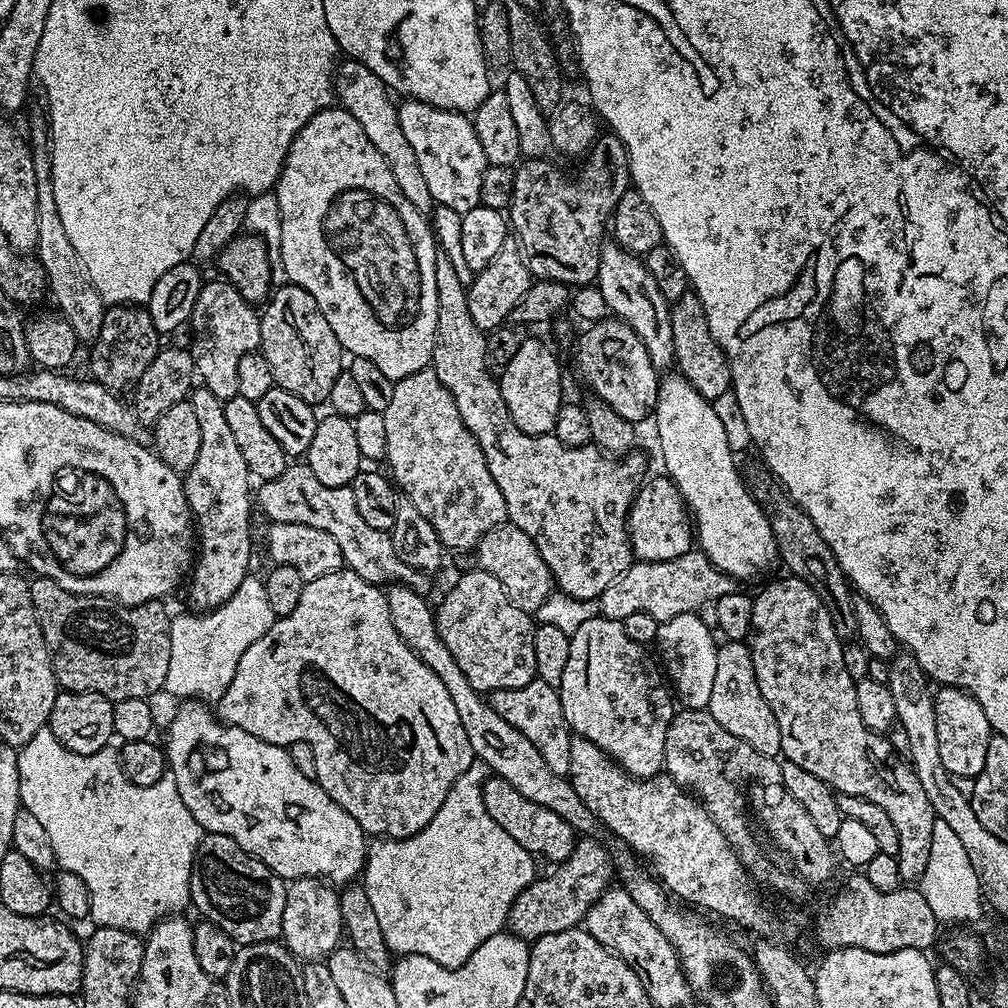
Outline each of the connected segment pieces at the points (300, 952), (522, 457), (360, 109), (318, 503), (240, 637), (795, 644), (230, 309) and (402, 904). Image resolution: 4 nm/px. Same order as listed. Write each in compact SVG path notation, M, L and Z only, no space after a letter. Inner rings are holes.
M319 877L291 881L287 886L286 905L282 914L281 939L285 948L302 962L318 962L325 959L343 937L342 912L337 889Z
M440 250L436 254L434 286L438 286L438 326L430 367L438 374L442 386L450 390L454 404L458 406L458 414L462 414L462 422L466 422L478 446L482 446L486 466L490 466L490 474L494 474L494 482L498 482L502 498L506 498L508 520L516 524L518 530L530 534L559 591L574 599L597 599L606 590L606 586L615 584L634 563L626 525L632 499L636 497L642 483L640 475L644 472L643 458L637 454L613 458L601 452L593 443L571 448L558 442L554 435L531 436L518 430L518 426L514 426L514 418L510 418L510 410L506 410L499 379L488 367L485 329L474 326L474 318L470 318L467 287L457 277L454 264L445 251Z
M351 58L341 59L334 73L334 96L339 107L345 108L347 112L354 114L354 118L358 118L358 126L366 130L366 138L370 138L370 142L374 142L375 148L378 149L378 154L386 158L390 174L394 174L398 190L402 190L402 194L410 198L410 206L422 213L431 213L434 201L430 186L426 186L426 178L418 167L418 157L414 155L410 141L406 139L406 134L402 134L402 126L396 113L397 101L390 89L378 78L378 74L374 74L374 70L370 70L362 62Z
M292 462L278 478L265 480L254 492L254 504L269 517L271 523L294 522L302 526L314 526L314 530L326 530L334 542L338 542L338 550L342 550L345 565L371 584L388 586L393 582L404 584L415 592L427 593L429 577L416 568L411 568L397 554L396 547L389 533L374 530L358 514L358 506L354 506L354 490L322 486L318 478L309 470L307 463Z
M255 574L245 576L242 584L234 590L234 594L230 594L230 598L226 598L226 602L222 602L218 607L205 611L203 614L192 615L196 616L173 615L171 617L170 670L166 670L163 691L169 692L172 696L180 696L179 698L195 698L201 702L219 702L226 686L230 686L230 682L234 678L234 670L238 670L238 662L242 660L242 654L246 654L246 650L250 646L254 646L254 642L258 642L258 638L262 638L262 634L266 634L266 630L270 630L270 626L274 626L277 617L270 602L266 599L263 579L259 575L256 577Z
M784 574L781 580L770 581L760 593L755 593L752 596L752 629L748 632L746 643L754 662L754 674L758 678L758 690L762 690L762 698L766 698L770 710L774 710L774 718L778 718L778 731L782 733L780 751L783 759L794 762L794 766L802 766L802 770L810 770L810 774L822 778L822 782L829 784L839 795L857 796L863 800L874 802L874 806L882 806L882 810L886 810L886 814L890 814L890 822L894 822L894 830L898 830L898 854L895 857L898 862L901 881L919 881L920 875L926 870L926 861L930 858L930 838L934 835L936 815L930 806L930 798L926 798L926 790L922 790L922 782L918 782L918 778L913 774L911 767L896 755L887 735L870 730L864 725L862 718L858 718L856 681L850 678L850 674L846 674L846 662L842 662L844 644L834 630L834 622L830 622L830 614L826 614L826 606L822 606L822 598L818 598L818 594L814 594L814 590L810 590L810 586L806 586L806 582L802 582L797 576L791 574Z
M223 278L201 283L200 293L190 313L192 320L192 366L199 383L220 400L236 396L238 361L242 354L254 352L260 346L260 317L257 309L238 294L233 284Z
M473 759L472 765L450 786L450 794L446 794L446 802L438 806L438 814L434 814L422 831L405 840L376 838L368 844L362 883L382 925L382 938L386 938L389 953L420 954L447 968L462 966L486 938L505 931L518 894L538 878L537 857L518 846L518 842L486 814L482 788L489 775L486 762Z

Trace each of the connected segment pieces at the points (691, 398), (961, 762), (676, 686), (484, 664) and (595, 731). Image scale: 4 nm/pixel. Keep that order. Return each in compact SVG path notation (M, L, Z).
M664 374L659 377L658 398L656 399L656 436L660 439L660 456L664 459L663 471L669 480L676 483L684 506L688 509L694 525L694 540L699 551L716 567L732 577L733 581L752 580L760 576L773 563L777 563L776 539L764 506L756 499L753 489L744 485L740 472L736 469L737 457L726 442L726 430L718 414L714 414L712 401L702 398L694 386L682 375Z
M940 686L934 692L934 722L938 722L938 755L953 778L974 778L986 762L986 746L994 735L982 706L962 688Z
M683 612L661 623L656 635L656 644L664 655L662 668L670 681L675 699L679 703L681 700L685 709L707 709L710 694L714 690L714 673L718 670L718 640L713 629L707 628L696 612Z
M479 566L473 568L473 572L462 573L444 601L435 605L438 634L446 642L446 650L454 654L454 662L458 662L462 674L466 674L466 682L481 694L525 688L536 679L533 617L510 602L508 591L494 574Z
M602 615L590 618L571 634L570 659L562 674L559 686L562 714L573 733L598 746L611 760L615 760L629 776L637 780L648 780L664 772L666 730L674 715L674 696L666 683L663 671L652 661L647 647L633 642L626 635L623 623L608 620Z

